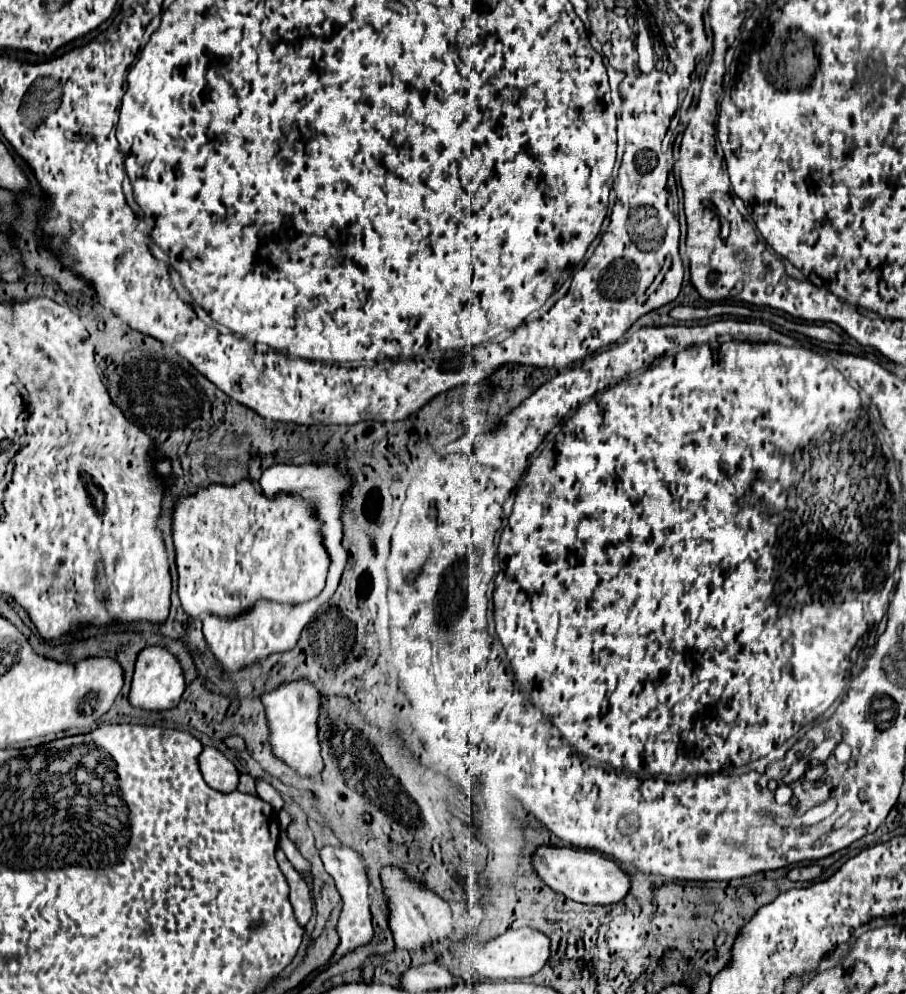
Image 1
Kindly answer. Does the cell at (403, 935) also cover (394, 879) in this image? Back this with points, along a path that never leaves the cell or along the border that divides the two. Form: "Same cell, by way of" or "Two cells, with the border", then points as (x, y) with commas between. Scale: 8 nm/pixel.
Same cell, by way of (401, 907)

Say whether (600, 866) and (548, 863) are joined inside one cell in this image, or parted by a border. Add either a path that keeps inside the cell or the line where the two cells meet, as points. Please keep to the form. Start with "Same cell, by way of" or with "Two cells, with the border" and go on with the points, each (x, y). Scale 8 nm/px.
Same cell, by way of (574, 862)

